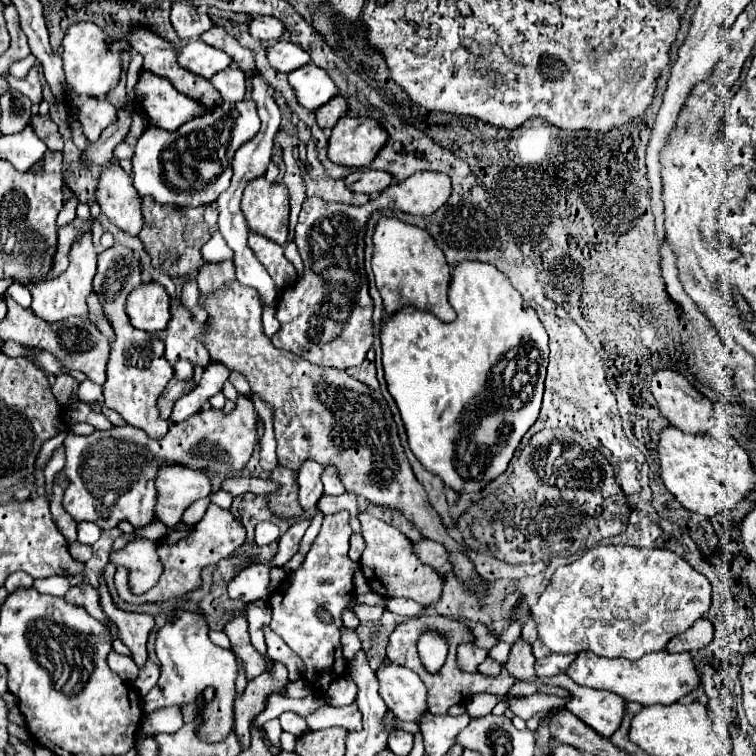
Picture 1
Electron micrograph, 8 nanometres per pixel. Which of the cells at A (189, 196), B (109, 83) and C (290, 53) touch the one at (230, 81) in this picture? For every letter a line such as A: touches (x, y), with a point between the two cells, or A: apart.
A: touches (234, 102)
B: apart
C: apart

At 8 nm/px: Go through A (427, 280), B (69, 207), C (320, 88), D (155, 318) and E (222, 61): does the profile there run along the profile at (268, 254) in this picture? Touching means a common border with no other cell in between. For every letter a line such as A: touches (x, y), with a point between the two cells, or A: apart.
A: apart
B: apart
C: apart
D: apart
E: apart

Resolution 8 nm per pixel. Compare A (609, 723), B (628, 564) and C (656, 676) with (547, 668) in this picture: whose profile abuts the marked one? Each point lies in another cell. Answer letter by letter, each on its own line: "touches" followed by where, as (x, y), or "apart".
A: touches (550, 676)
B: touches (563, 653)
C: touches (571, 663)

